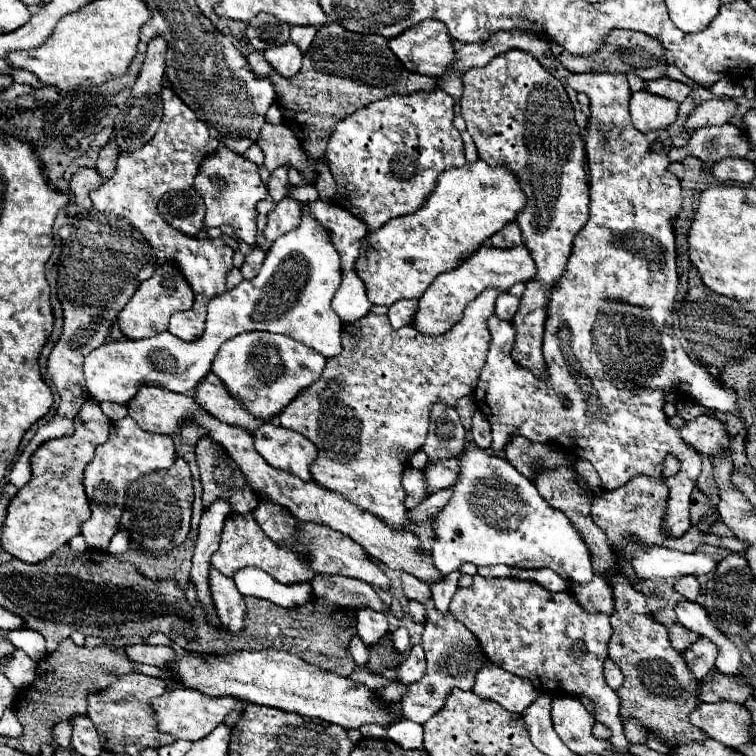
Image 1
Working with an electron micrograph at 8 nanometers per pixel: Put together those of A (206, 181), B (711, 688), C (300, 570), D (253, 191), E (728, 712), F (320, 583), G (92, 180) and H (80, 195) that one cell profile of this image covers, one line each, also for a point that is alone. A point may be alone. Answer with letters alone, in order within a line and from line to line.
A D
B
C
E
F
G H

